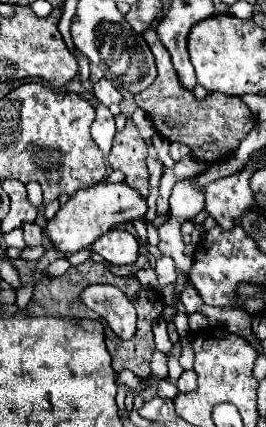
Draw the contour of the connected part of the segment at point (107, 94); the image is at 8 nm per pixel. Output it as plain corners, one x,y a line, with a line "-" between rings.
101,79
99,83
95,83
95,87
93,87
93,93
95,93
95,97
103,103
103,105
113,105
113,103
121,103
123,101
123,95
107,81
107,79

